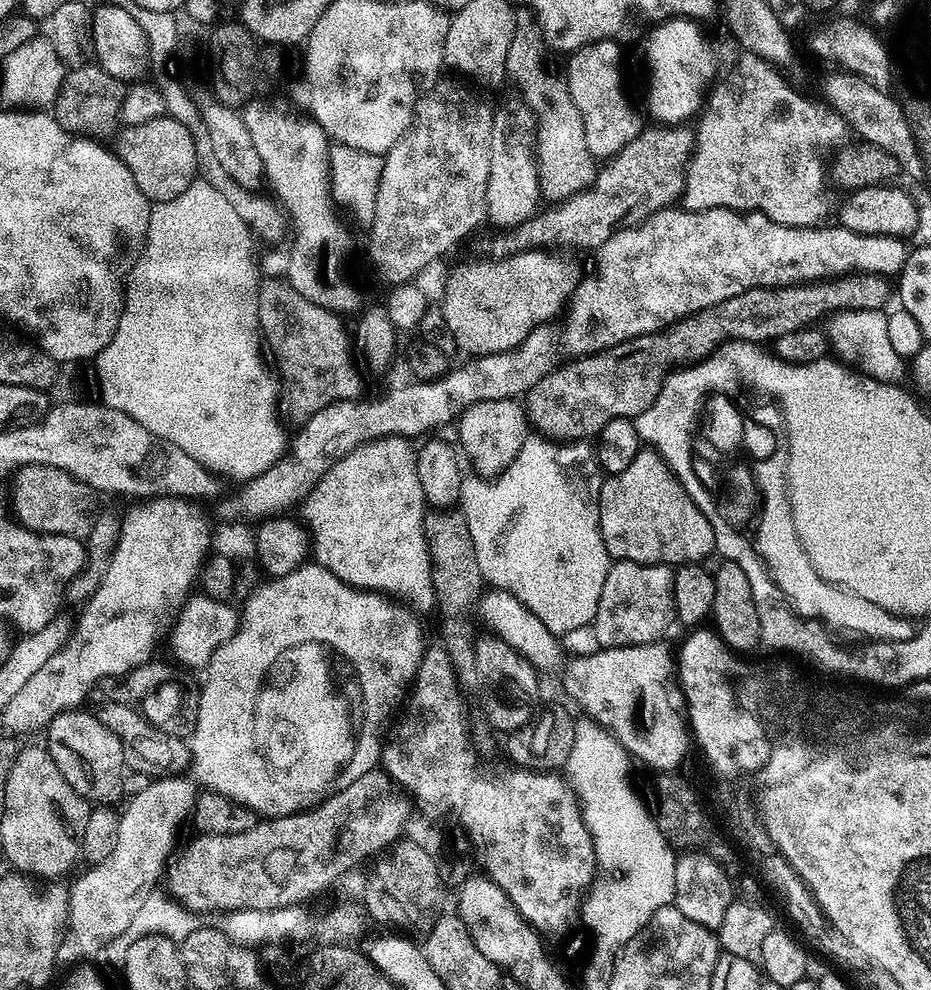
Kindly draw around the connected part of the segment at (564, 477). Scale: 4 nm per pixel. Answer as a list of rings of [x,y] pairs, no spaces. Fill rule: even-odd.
[[[530,434],[524,439],[524,445],[499,475],[487,480],[483,476],[468,474],[460,481],[459,511],[464,513],[466,526],[470,526],[470,538],[474,538],[474,554],[478,554],[478,570],[482,570],[485,581],[493,589],[509,592],[546,626],[558,638],[563,638],[570,630],[589,627],[596,619],[598,598],[602,598],[602,582],[606,582],[606,574],[610,567],[610,557],[602,542],[600,533],[600,482],[602,473],[600,463],[596,460],[593,445],[588,442],[557,442],[544,434]]]

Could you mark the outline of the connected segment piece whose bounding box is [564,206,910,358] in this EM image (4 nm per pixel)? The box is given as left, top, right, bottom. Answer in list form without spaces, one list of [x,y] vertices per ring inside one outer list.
[[[669,206],[658,210],[652,216],[647,216],[641,224],[624,228],[595,249],[596,273],[581,279],[566,312],[568,322],[564,330],[564,348],[576,358],[602,352],[615,344],[621,344],[623,340],[665,331],[668,325],[685,320],[703,308],[712,308],[715,304],[726,302],[726,298],[734,298],[734,294],[742,294],[746,290],[803,284],[850,272],[873,272],[892,278],[906,266],[910,248],[904,245],[907,243],[901,237],[867,236],[841,226],[828,227],[782,226],[761,212],[730,208],[707,208],[701,212],[690,212],[680,206]]]

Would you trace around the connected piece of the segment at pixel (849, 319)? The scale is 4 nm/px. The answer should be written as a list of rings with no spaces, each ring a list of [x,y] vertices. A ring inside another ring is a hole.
[[[884,308],[831,313],[832,325],[827,325],[826,328],[830,337],[830,348],[843,363],[849,368],[855,368],[869,381],[877,380],[881,386],[903,385],[904,375],[909,375],[910,368],[906,360],[904,364],[895,342],[892,341],[892,328],[888,325],[886,313]]]

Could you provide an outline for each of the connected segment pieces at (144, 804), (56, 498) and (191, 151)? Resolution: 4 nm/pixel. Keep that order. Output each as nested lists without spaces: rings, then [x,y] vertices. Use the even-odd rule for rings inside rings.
[[[156,778],[148,784],[123,810],[119,813],[120,825],[118,826],[118,846],[114,849],[111,860],[101,864],[94,864],[85,867],[85,872],[77,878],[68,888],[68,922],[64,934],[60,938],[58,954],[56,955],[57,965],[72,964],[79,965],[81,962],[88,962],[91,956],[96,956],[107,949],[108,943],[134,918],[134,913],[142,907],[148,896],[157,891],[156,883],[161,883],[166,869],[173,859],[176,844],[176,831],[180,823],[189,819],[194,803],[194,791],[184,780],[180,778]]]
[[[27,464],[15,469],[11,480],[10,508],[21,528],[45,532],[51,536],[73,536],[75,540],[87,541],[98,515],[98,496],[90,486],[86,486],[66,470],[41,464]]]
[[[167,114],[154,118],[154,122],[142,122],[142,126],[121,127],[114,140],[114,151],[126,170],[134,174],[138,190],[142,190],[152,204],[178,198],[178,194],[182,194],[182,190],[198,176],[195,140],[186,126]]]

